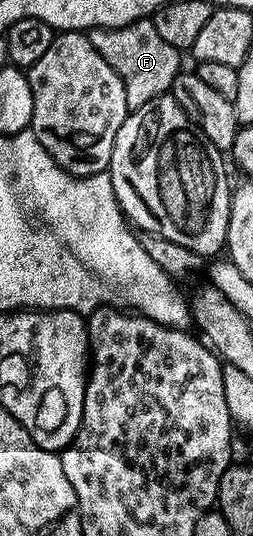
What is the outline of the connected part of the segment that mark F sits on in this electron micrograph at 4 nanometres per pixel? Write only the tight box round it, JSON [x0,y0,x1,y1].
[87,18,182,112]

